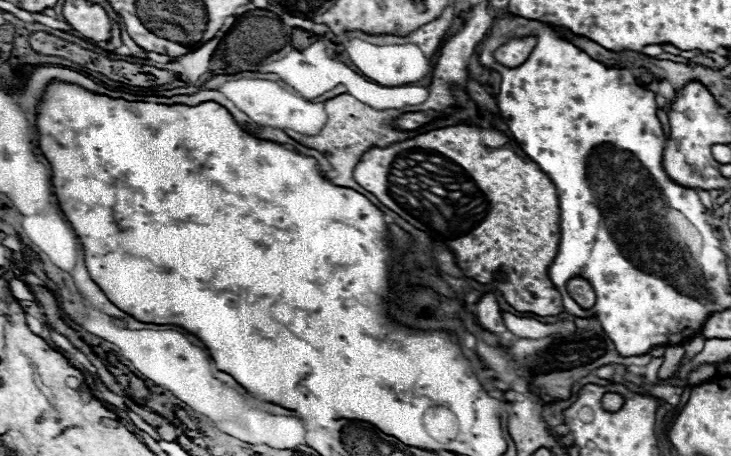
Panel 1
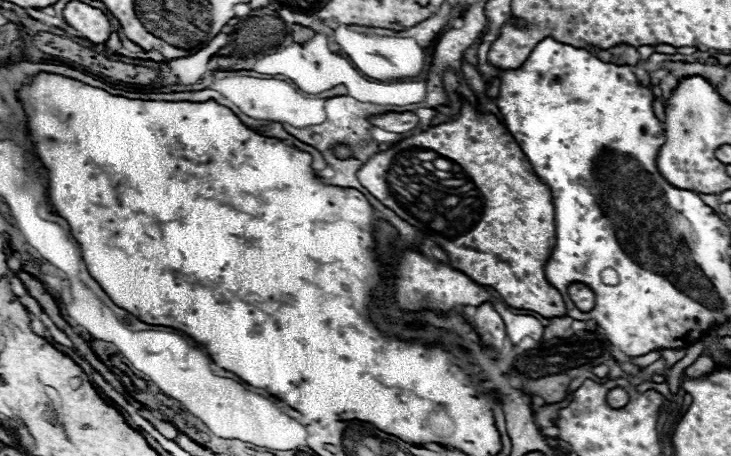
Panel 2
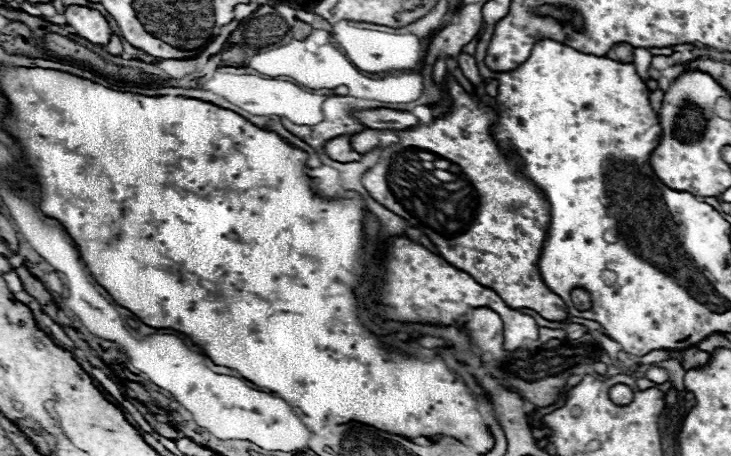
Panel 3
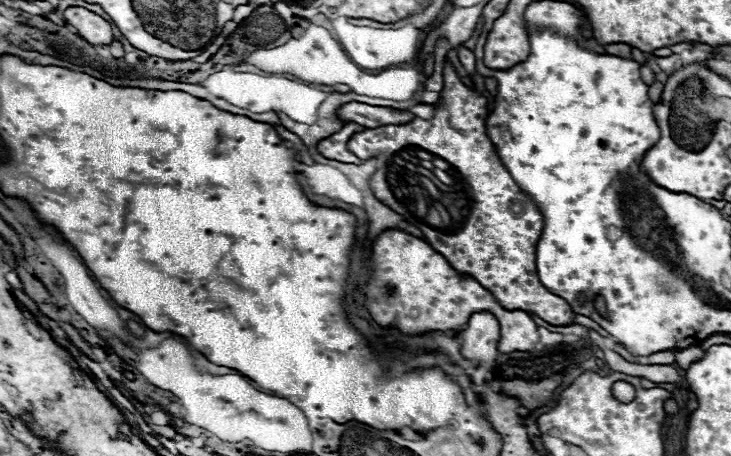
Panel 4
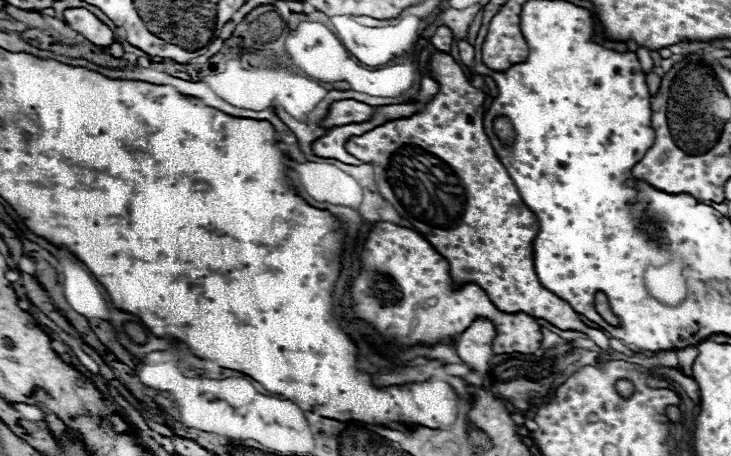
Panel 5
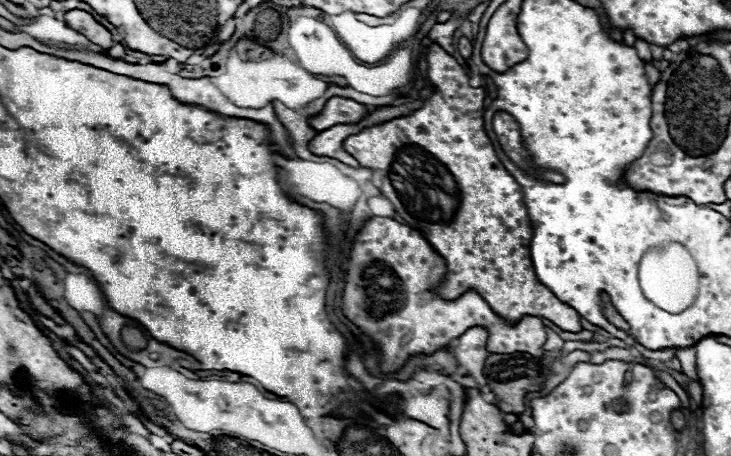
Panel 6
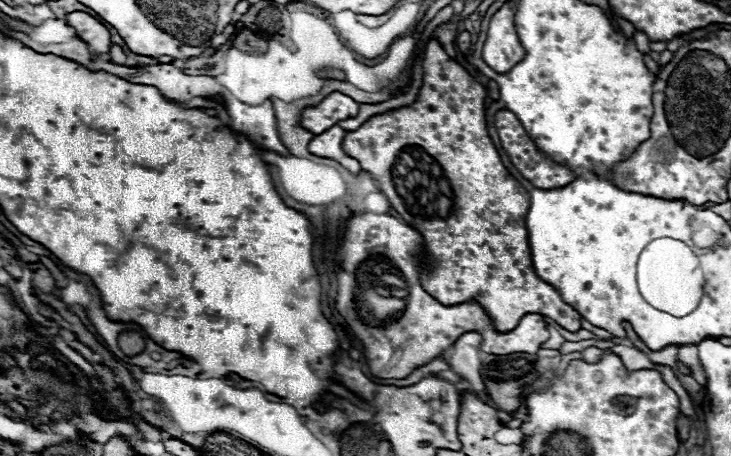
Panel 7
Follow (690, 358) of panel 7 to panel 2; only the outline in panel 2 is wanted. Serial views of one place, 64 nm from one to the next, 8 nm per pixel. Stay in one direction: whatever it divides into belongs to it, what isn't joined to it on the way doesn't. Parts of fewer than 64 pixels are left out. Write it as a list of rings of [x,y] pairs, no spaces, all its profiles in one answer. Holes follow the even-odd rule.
[[[700,354],[698,360],[684,370],[684,376],[704,376],[704,374],[708,374],[712,370],[714,370],[714,360],[710,356],[706,356],[706,354]]]

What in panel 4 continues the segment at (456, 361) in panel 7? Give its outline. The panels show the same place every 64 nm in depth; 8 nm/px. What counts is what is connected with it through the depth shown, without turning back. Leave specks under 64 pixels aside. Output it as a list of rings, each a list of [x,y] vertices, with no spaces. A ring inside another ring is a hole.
[[[488,312],[472,314],[468,326],[458,334],[462,342],[462,356],[474,362],[494,362],[498,358],[498,340],[500,326],[496,318]]]

